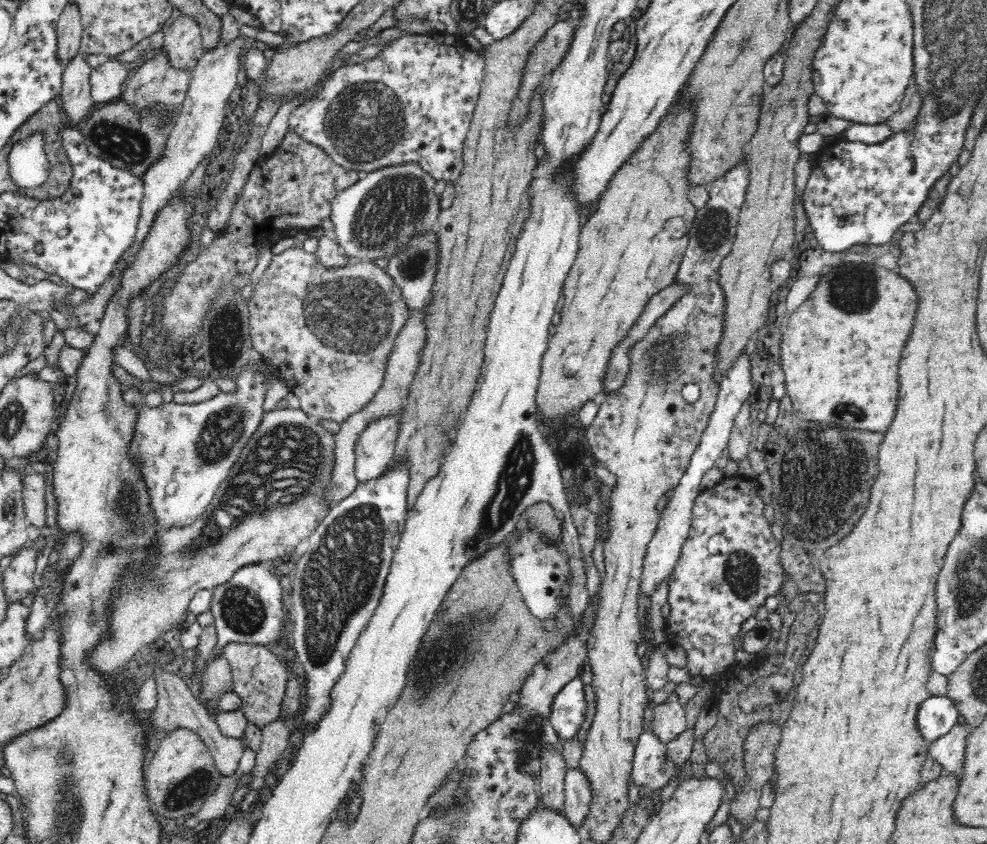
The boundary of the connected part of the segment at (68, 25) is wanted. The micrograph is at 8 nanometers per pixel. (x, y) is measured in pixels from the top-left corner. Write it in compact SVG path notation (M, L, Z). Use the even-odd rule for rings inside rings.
M69 2L57 22L56 57L62 68L78 54L82 35L80 11L76 3Z

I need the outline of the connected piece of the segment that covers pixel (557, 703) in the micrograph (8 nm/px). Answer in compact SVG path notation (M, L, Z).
M579 676L573 677L556 692L550 704L548 720L558 737L572 739L580 730L587 710L584 697L584 686Z

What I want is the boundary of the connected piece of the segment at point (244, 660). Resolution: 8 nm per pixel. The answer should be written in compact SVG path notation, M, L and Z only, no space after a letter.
M230 643L223 648L223 655L231 662L235 693L241 698L241 710L247 720L256 726L262 727L272 720L278 719L280 714L280 702L284 696L288 671L280 663L271 647L260 644Z

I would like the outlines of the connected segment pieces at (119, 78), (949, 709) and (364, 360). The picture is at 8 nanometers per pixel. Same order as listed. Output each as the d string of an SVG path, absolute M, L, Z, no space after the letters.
M103 60L100 66L91 69L91 96L96 105L108 104L120 99L122 88L128 78L124 62Z
M930 695L920 703L917 712L919 731L928 742L932 742L958 724L958 715L958 709L951 698Z
M289 248L280 254L272 256L270 264L264 275L254 285L253 296L247 302L249 307L249 326L251 342L254 350L260 354L260 359L268 363L272 371L290 387L292 394L296 394L300 400L301 409L310 417L333 420L343 423L353 414L360 412L375 397L380 390L388 370L388 358L392 355L392 349L395 346L396 338L406 326L409 320L409 309L405 305L400 288L392 280L392 277L382 268L378 267L374 261L353 260L343 266L327 268L319 261L314 254L308 254L302 248Z

